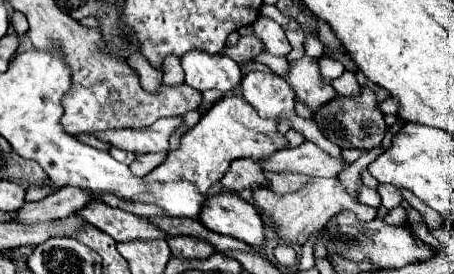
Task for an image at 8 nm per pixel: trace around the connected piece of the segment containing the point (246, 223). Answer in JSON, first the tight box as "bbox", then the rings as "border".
{"bbox":[198,192,268,246],"border":[[[218,192],[208,198],[210,198],[210,202],[206,202],[206,210],[202,210],[202,218],[198,218],[208,230],[218,232],[218,234],[228,234],[232,238],[238,238],[238,240],[250,244],[250,246],[266,246],[268,244],[266,232],[264,232],[266,228],[262,226],[262,218],[252,204],[248,204],[234,192]]]}

